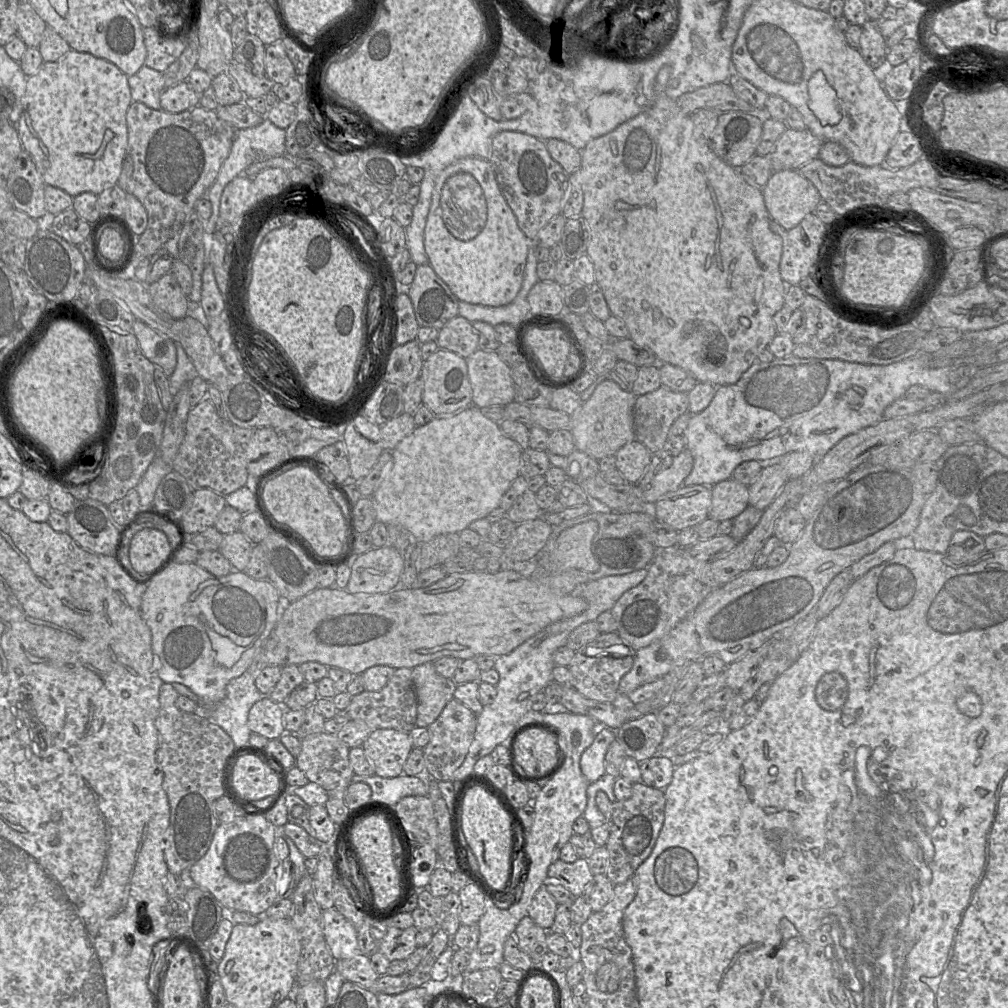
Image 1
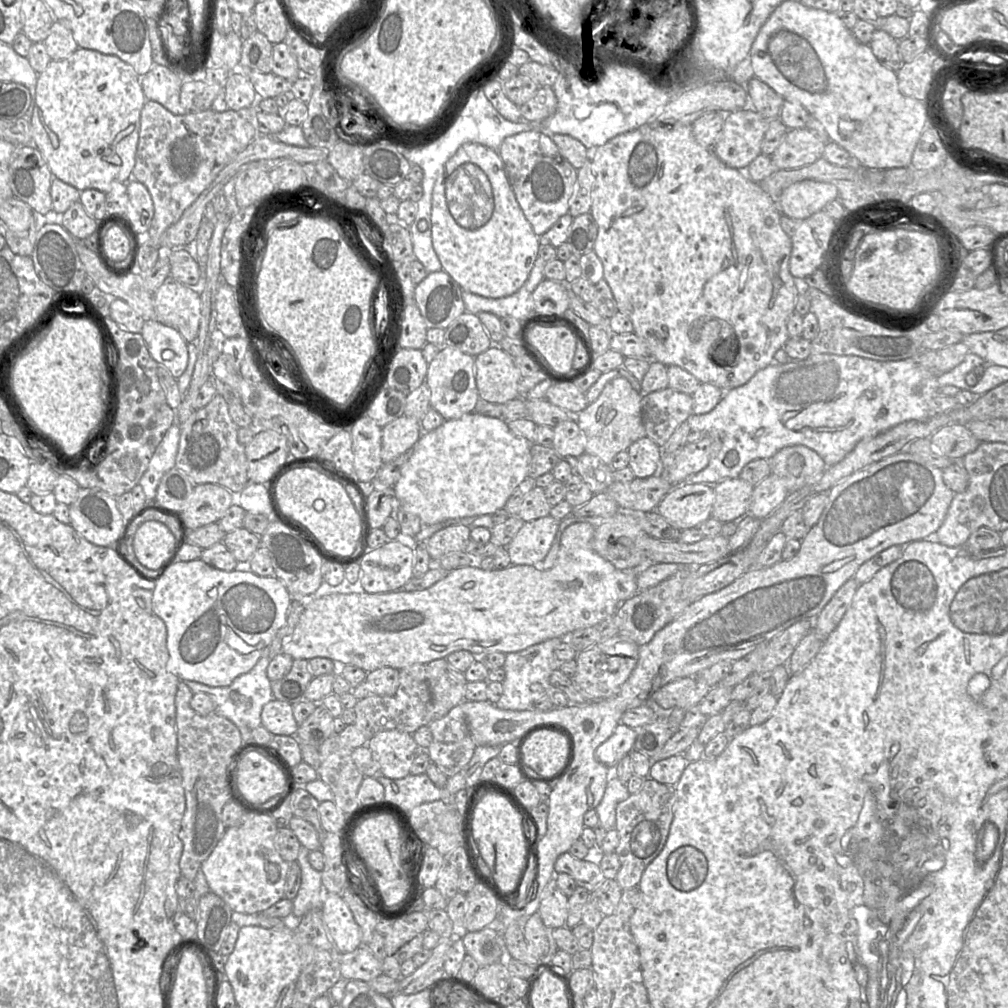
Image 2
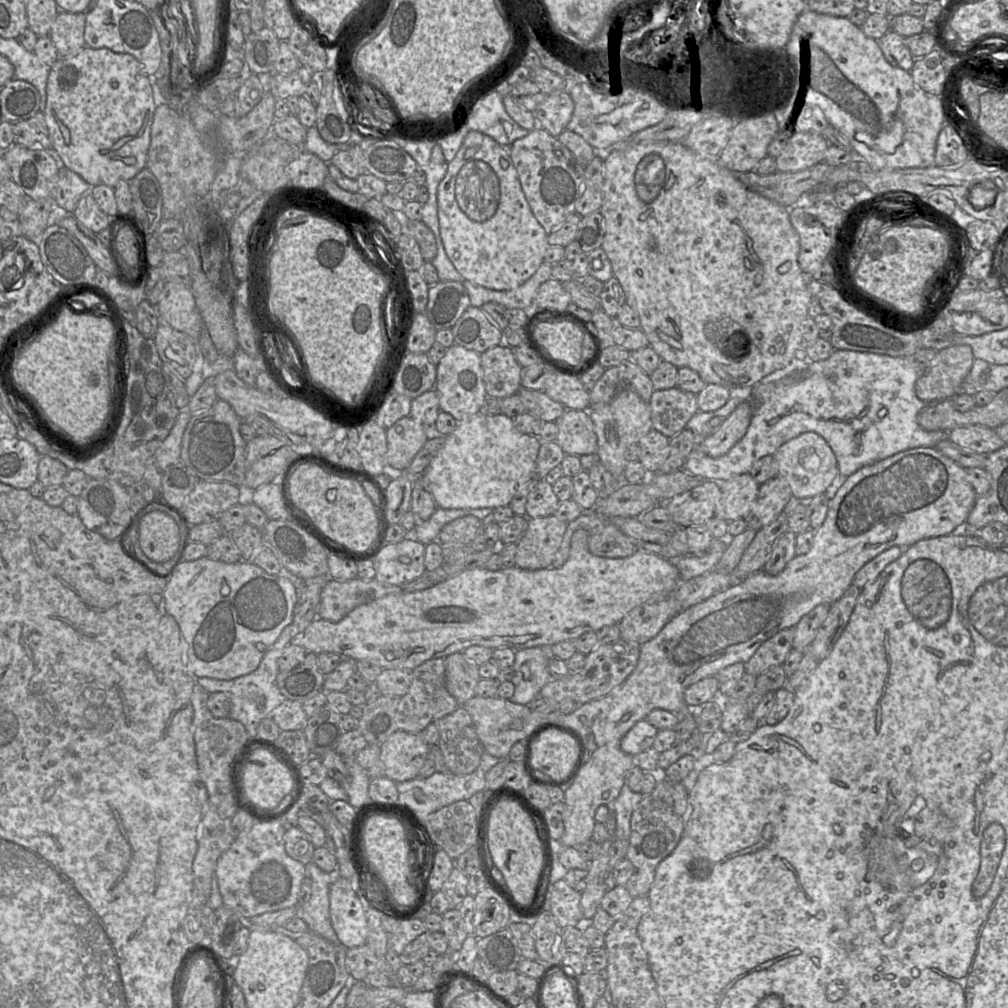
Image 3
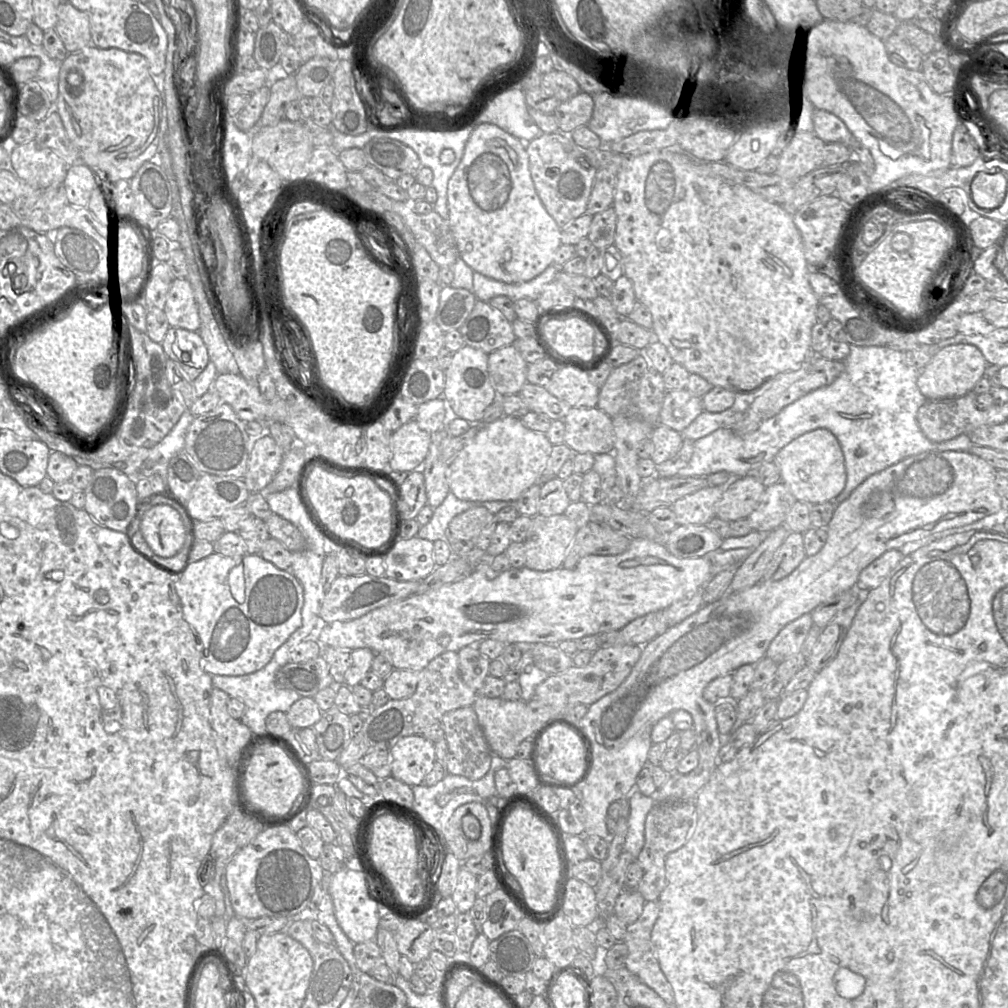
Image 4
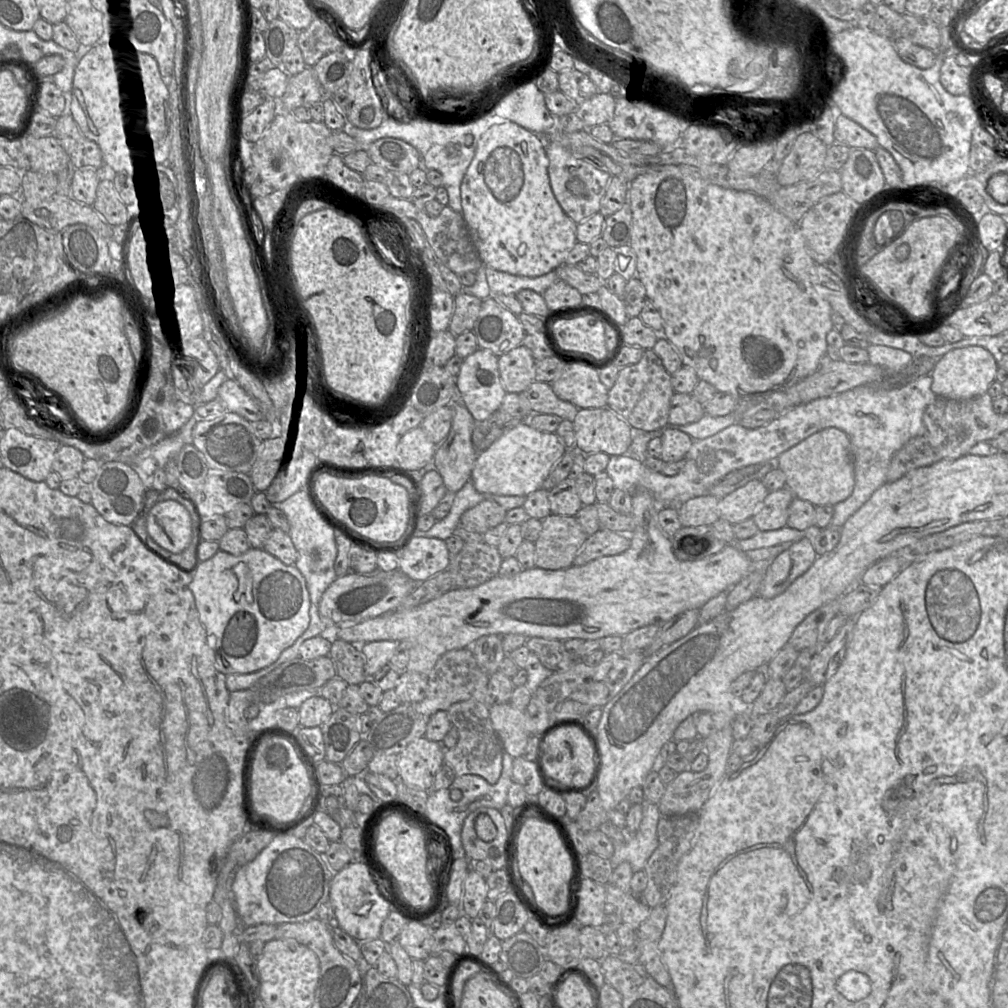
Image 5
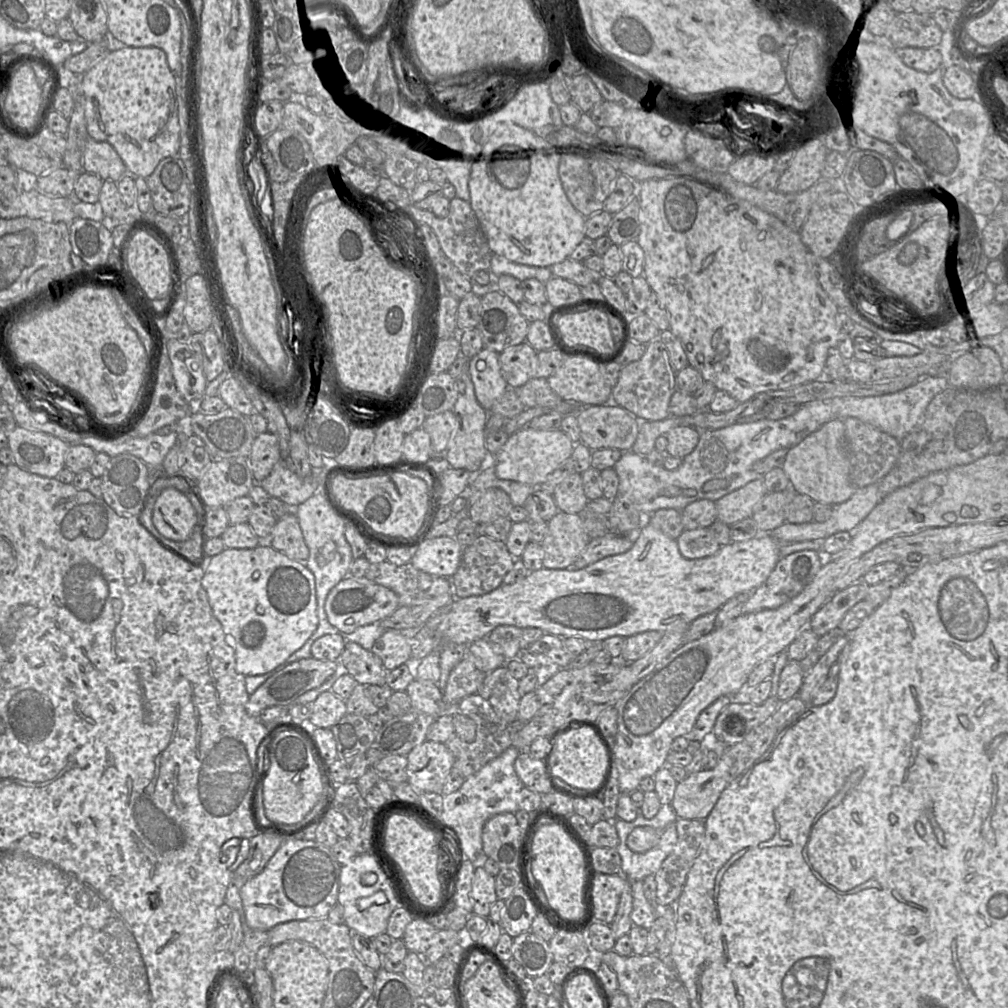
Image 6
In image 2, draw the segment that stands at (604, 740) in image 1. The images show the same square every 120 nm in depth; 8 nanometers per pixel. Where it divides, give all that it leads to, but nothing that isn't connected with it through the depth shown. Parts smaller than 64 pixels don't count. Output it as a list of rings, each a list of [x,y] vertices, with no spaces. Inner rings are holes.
[[[618,724],[613,734],[596,749],[596,759],[605,766],[613,768],[634,749],[635,738],[634,728]]]

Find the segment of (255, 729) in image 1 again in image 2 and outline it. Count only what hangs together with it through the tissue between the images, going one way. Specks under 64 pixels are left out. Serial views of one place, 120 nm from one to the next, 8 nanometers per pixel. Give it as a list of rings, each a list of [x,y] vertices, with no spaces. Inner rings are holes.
[[[272,700],[261,712],[261,724],[273,735],[296,736],[299,727],[293,716],[293,705]]]

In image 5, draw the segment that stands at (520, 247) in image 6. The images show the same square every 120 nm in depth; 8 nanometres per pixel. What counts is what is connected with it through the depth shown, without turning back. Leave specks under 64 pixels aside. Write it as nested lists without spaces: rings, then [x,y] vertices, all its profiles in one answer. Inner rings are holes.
[[[511,121],[497,122],[480,137],[460,185],[461,214],[485,267],[517,276],[537,277],[564,264],[576,241],[576,226],[555,199],[547,173],[543,137]]]

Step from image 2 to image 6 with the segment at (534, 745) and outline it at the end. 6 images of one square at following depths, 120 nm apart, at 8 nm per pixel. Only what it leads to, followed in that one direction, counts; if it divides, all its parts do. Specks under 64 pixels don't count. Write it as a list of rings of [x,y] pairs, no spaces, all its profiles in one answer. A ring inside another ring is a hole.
[[[581,727],[560,735],[554,742],[550,756],[552,773],[576,789],[599,792],[608,770],[609,755],[598,733]]]

